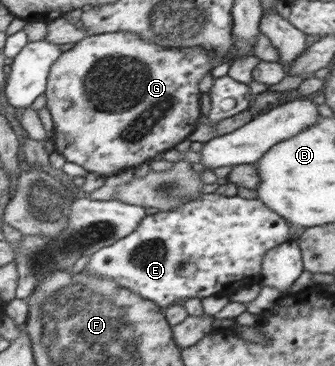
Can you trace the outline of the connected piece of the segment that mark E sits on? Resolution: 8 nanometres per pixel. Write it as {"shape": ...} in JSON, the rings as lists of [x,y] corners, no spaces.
{"shape":[[[202,193],[198,199],[186,201],[178,209],[146,215],[131,234],[90,255],[85,272],[88,276],[108,278],[116,285],[140,294],[145,300],[155,302],[164,310],[186,298],[231,296],[238,289],[258,281],[266,253],[274,246],[291,240],[291,234],[289,222],[264,206],[258,198]]]}

